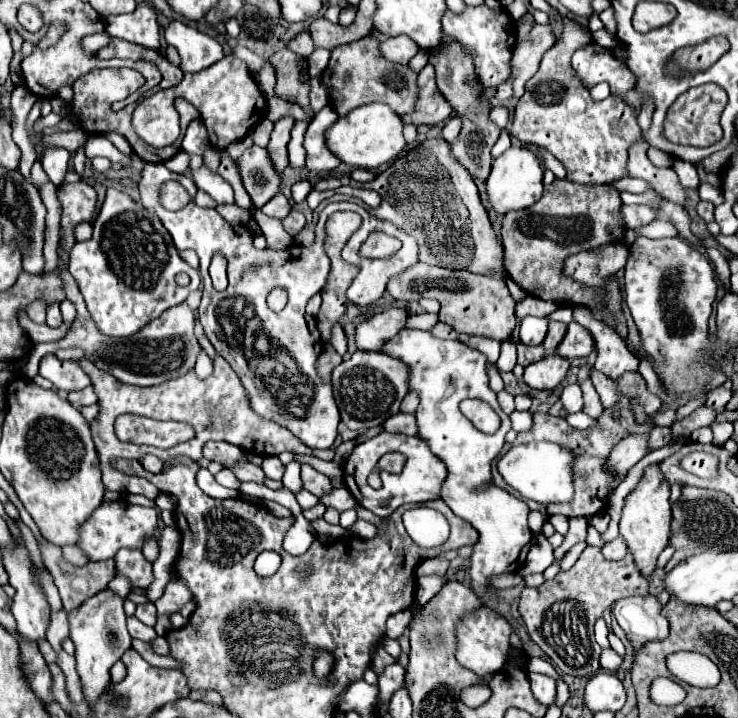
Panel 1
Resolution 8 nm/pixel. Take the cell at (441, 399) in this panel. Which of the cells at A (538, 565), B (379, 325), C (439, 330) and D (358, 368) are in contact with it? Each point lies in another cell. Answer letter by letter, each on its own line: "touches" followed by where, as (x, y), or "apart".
A: touches (527, 553)
B: touches (391, 337)
C: touches (440, 338)
D: touches (402, 362)

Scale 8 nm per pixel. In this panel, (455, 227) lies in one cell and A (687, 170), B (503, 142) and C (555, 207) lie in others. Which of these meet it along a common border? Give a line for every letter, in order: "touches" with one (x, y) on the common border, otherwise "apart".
A: apart
B: apart
C: touches (503, 258)

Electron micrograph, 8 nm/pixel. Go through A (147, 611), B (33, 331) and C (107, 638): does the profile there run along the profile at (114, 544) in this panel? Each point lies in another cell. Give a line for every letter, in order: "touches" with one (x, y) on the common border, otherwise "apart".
A: apart
B: apart
C: apart

